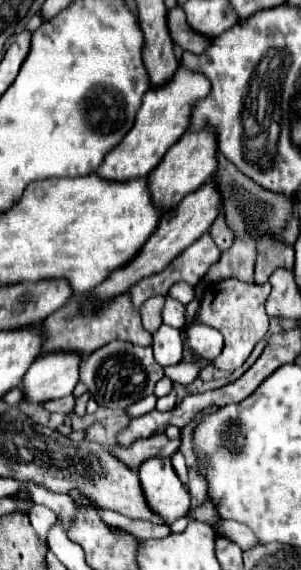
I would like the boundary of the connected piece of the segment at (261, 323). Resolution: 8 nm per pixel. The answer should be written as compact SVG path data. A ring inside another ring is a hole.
M235 278L215 282L205 290L199 320L207 326L217 328L225 338L223 352L219 354L219 358L213 360L213 364L217 368L229 370L229 372L237 370L249 358L255 344L267 334L269 316L265 312L265 302L267 302L269 292L271 292L269 284L261 284L261 286L259 284L245 284L245 282L237 282Z

